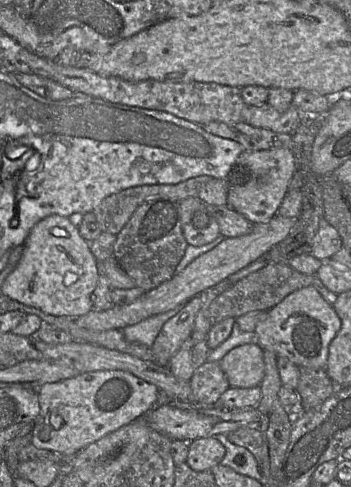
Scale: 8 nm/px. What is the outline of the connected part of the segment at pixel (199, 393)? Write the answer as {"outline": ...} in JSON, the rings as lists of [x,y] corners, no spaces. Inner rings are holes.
{"outline":[[[206,361],[197,368],[190,380],[197,403],[207,406],[219,404],[220,396],[230,387],[220,362]]]}

